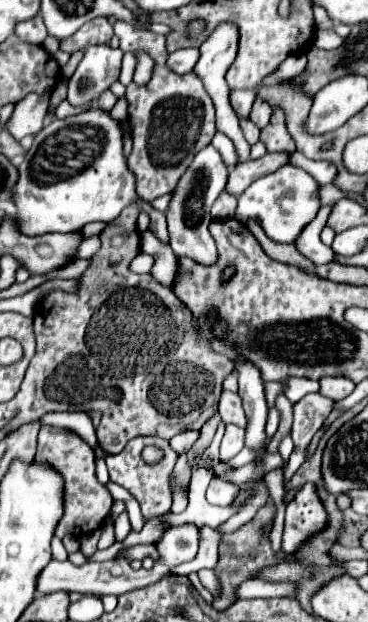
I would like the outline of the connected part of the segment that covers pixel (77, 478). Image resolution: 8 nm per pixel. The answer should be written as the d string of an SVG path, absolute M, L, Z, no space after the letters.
M44 425L38 435L38 451L36 451L38 461L50 463L54 469L58 469L66 481L64 487L64 517L60 519L56 527L56 537L64 539L66 535L88 535L102 527L104 519L110 515L112 507L112 495L108 489L96 479L96 456L94 449L82 441L74 431L60 429L60 427L50 427Z

